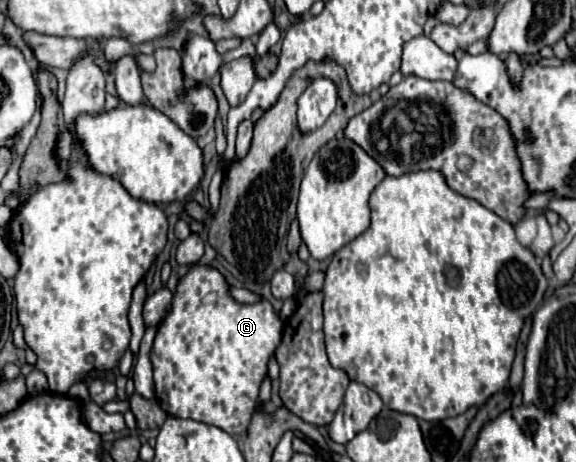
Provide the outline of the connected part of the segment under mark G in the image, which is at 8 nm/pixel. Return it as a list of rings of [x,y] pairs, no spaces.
[[[191,264],[189,272],[177,284],[171,308],[159,322],[151,346],[157,402],[171,416],[213,424],[223,428],[231,436],[245,434],[255,412],[261,380],[267,374],[269,356],[279,346],[281,336],[283,322],[267,300],[261,300],[257,304],[241,304],[229,296],[229,284],[219,270],[215,270],[213,266]]]

